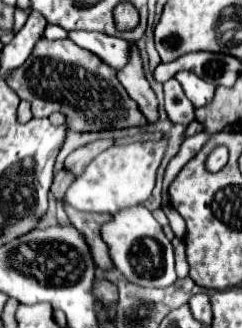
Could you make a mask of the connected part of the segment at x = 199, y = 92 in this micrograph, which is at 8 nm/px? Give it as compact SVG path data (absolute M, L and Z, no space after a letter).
M179 71L179 73L175 75L175 79L181 83L185 95L189 97L189 101L191 101L195 107L203 107L203 105L207 105L207 103L213 99L215 85L205 83L203 79L195 77L191 71Z

